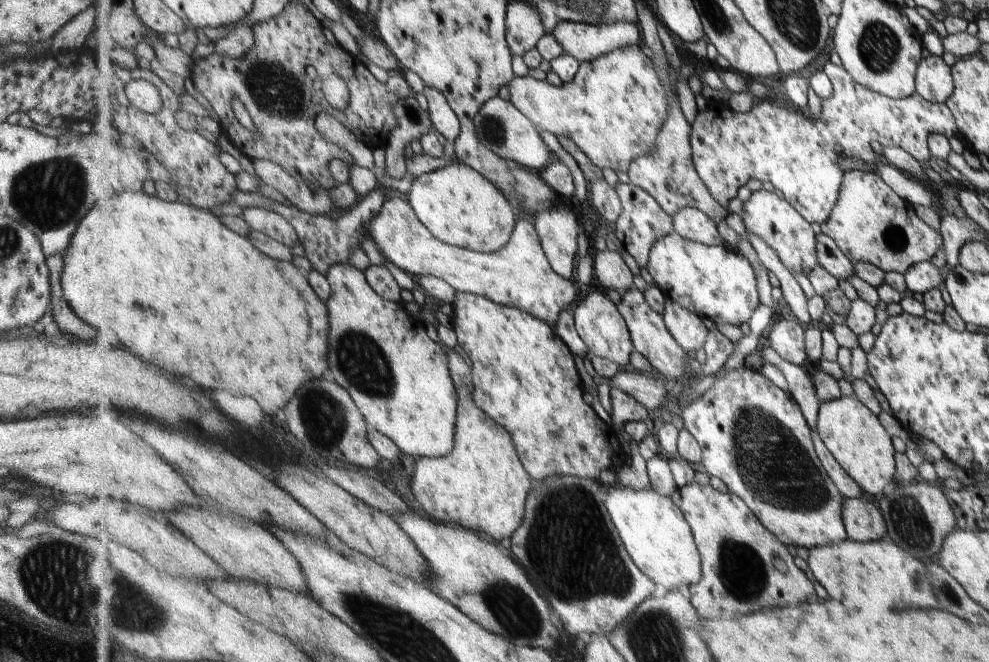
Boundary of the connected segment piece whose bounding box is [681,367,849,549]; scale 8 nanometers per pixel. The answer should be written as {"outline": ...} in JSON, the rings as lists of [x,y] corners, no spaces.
{"outline":[[[741,367],[717,378],[709,390],[685,408],[681,417],[684,420],[682,426],[687,427],[702,446],[702,464],[708,474],[718,477],[729,491],[738,494],[781,542],[788,547],[809,549],[849,539],[844,523],[846,496],[823,466],[811,428],[789,390],[777,388],[759,370]]]}

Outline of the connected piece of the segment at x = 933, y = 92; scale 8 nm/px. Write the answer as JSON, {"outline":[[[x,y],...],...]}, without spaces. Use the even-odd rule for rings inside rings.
{"outline":[[[930,56],[918,68],[917,93],[925,100],[943,104],[953,92],[953,72],[943,62],[943,57]]]}

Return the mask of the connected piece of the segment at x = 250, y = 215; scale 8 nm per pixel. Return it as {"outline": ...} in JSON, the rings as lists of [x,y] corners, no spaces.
{"outline":[[[251,207],[244,209],[241,217],[249,223],[251,229],[262,232],[289,248],[297,242],[301,244],[298,230],[283,215],[275,211]]]}

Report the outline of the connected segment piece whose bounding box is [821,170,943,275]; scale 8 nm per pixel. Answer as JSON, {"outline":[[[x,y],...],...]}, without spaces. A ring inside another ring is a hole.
{"outline":[[[861,170],[847,171],[840,189],[838,204],[835,205],[829,220],[821,225],[821,231],[834,238],[839,248],[854,263],[871,263],[886,272],[895,271],[902,275],[920,262],[931,261],[943,244],[940,230],[937,232],[935,228],[925,224],[917,216],[917,212],[913,211],[912,203],[901,198],[880,174]]]}

